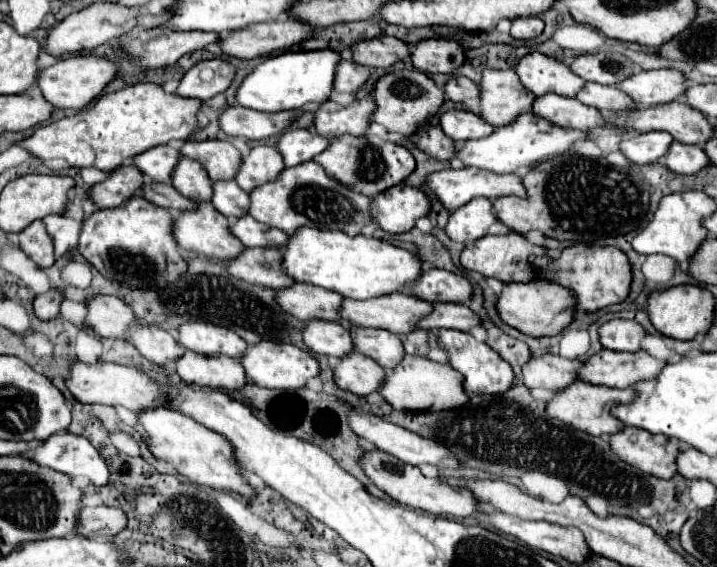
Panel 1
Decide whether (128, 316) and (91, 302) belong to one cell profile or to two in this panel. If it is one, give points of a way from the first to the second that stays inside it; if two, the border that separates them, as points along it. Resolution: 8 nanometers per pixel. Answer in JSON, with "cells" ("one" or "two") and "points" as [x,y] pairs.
{"cells":"one","points":[[110,314]]}

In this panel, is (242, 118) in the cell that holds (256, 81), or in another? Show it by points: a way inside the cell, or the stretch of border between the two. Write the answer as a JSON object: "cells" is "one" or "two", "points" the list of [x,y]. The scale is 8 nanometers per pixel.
{"cells":"two","points":[[235,104],[238,104],[241,108],[251,109],[262,113],[274,114],[279,112],[291,112],[294,114]]}

